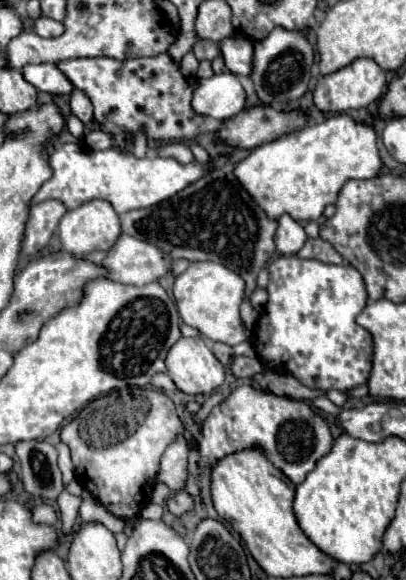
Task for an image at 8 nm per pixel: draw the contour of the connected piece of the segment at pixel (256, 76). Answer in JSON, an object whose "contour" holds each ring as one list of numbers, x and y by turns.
{"contour":[[275,27,263,41,255,43,255,65,251,79,255,83,255,91,261,103,285,105,289,101,299,99,309,87,313,59,315,59,313,45,303,31,289,31,283,27]]}

